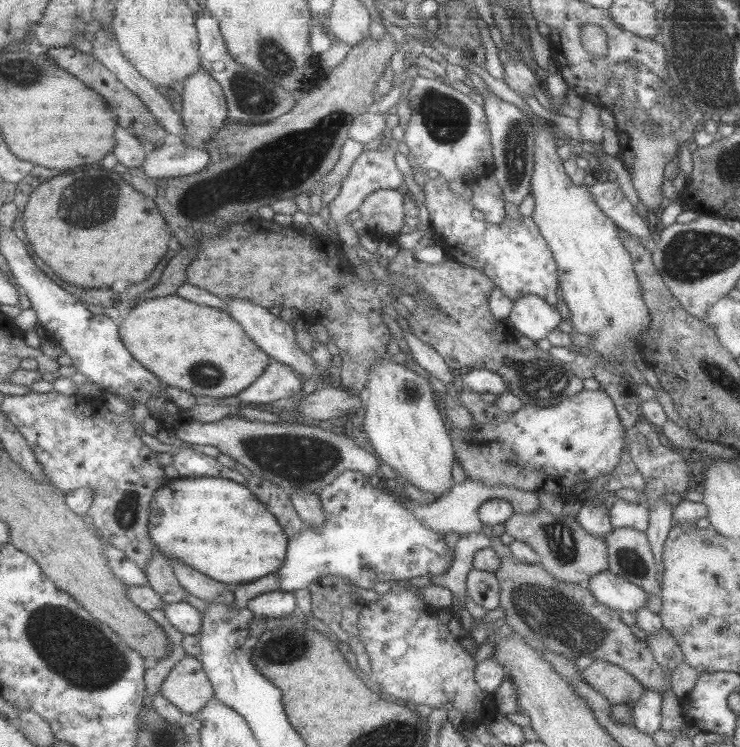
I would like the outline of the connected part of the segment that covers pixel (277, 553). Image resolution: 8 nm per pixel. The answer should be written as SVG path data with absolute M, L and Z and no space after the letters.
M181 477L179 479L172 479L168 484L162 488L154 497L152 501L153 513L151 514L151 536L155 540L156 545L164 551L170 560L180 559L188 565L202 571L204 574L215 578L216 581L227 583L232 586L250 584L256 582L261 578L266 578L270 574L277 574L278 570L286 564L288 559L289 548L291 544L291 538L286 533L285 527L281 524L279 517L269 510L269 507L258 495L256 495L248 485L236 482L236 480L230 480L230 478L219 477Z

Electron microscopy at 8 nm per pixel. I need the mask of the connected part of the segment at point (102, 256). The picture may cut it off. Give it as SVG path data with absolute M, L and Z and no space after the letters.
M102 165L86 166L86 170L63 172L46 184L41 184L32 193L34 196L30 198L23 214L24 229L37 255L58 276L62 276L64 281L74 282L86 288L111 287L118 280L129 280L132 284L140 284L154 274L158 264L170 252L170 242L174 235L168 230L168 219L157 199L146 196L137 190L135 185L130 185L120 172L106 169Z

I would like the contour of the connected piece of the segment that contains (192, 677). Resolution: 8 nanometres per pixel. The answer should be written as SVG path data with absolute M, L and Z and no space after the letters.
M187 655L168 676L162 693L193 717L216 700L216 689L201 657Z

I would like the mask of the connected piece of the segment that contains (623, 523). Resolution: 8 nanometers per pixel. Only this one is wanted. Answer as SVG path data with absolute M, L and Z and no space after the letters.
M621 499L613 500L609 510L611 526L613 529L634 528L646 533L649 528L650 510L638 503L632 504Z

